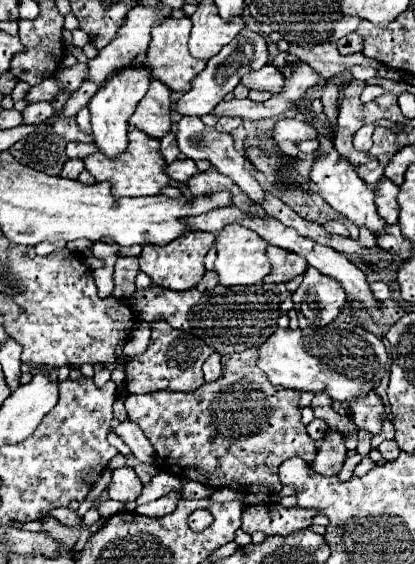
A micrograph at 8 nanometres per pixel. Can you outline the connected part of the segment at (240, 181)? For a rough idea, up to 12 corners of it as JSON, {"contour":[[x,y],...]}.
{"contour":[[181,118],[175,136],[181,152],[207,160],[253,202],[261,184],[245,170],[231,134],[199,118]]}

